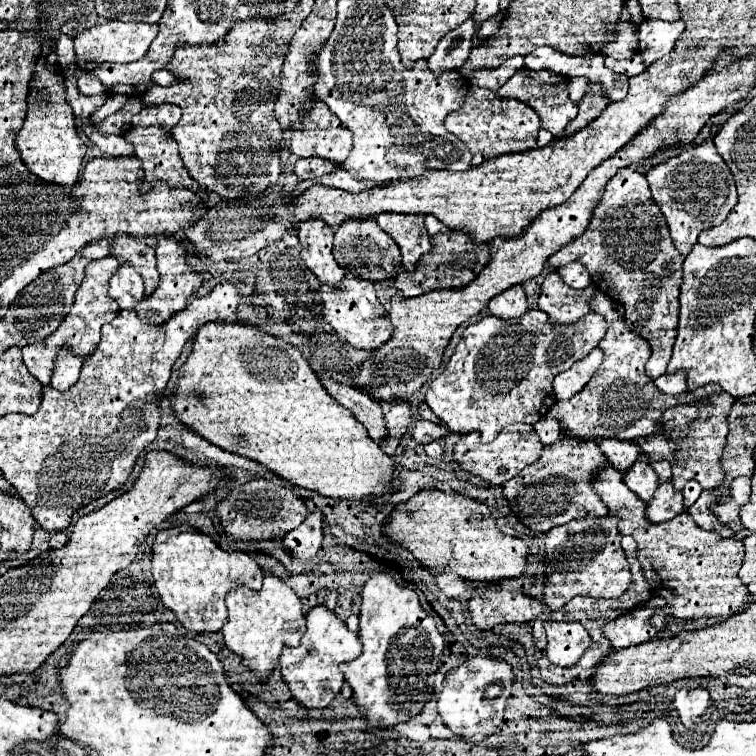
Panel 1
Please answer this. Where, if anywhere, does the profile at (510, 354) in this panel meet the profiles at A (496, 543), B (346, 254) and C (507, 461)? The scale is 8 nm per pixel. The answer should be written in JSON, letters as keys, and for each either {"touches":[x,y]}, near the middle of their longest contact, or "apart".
{"A":"apart","B":"apart","C":{"touches":[497,434]}}

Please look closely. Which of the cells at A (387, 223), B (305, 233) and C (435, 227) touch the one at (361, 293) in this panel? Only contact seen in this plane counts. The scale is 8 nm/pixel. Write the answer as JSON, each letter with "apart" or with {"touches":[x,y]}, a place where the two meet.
{"A":"apart","B":{"touches":[334,287]},"C":"apart"}

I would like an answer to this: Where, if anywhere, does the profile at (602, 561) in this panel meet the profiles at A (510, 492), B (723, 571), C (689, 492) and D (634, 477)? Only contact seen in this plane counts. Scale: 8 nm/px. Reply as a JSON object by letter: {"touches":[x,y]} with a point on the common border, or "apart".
{"A":{"touches":[577,519]},"B":{"touches":[617,523]},"C":"apart","D":"apart"}

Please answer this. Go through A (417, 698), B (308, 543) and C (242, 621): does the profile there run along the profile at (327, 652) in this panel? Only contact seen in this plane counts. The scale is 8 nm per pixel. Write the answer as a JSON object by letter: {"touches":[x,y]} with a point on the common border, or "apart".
{"A":{"touches":[352,659]},"B":"apart","C":{"touches":[281,652]}}

